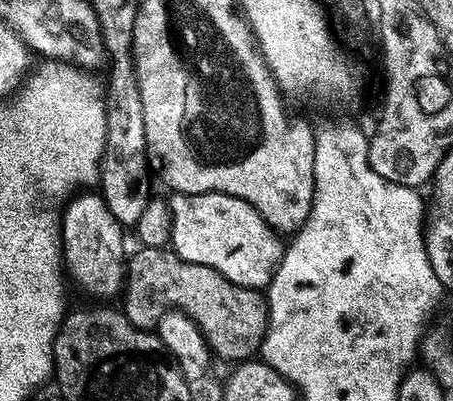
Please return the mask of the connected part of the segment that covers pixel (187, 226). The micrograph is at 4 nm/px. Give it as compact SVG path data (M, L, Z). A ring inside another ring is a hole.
M176 194L169 198L171 210L170 249L193 264L205 264L238 286L262 291L283 258L285 249L280 235L271 229L253 204L237 196L223 194Z

